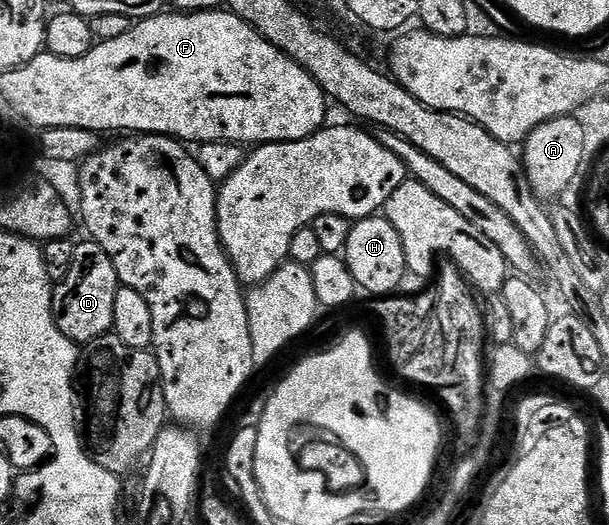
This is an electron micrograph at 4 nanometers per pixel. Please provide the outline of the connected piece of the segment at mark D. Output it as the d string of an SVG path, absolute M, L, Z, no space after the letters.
M90 239L80 240L73 251L73 267L69 267L69 275L61 279L51 295L51 306L57 327L61 335L82 347L93 339L106 337L114 330L113 307L117 304L117 291L121 288L117 267L113 267L113 259L101 251L101 247Z

